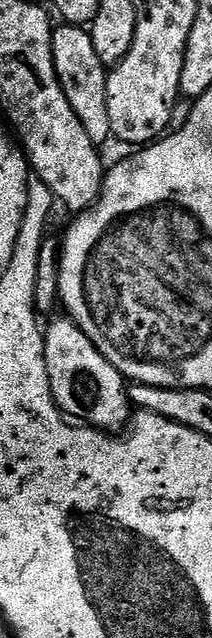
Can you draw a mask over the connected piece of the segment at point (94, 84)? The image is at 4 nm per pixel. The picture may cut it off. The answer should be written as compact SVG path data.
M59 25L52 30L53 65L57 69L57 81L61 85L61 93L65 93L65 101L69 101L73 113L77 113L77 121L85 128L89 141L103 145L106 139L112 138L109 125L109 97L107 96L108 68L101 65L96 51L93 50L93 37L87 27Z

